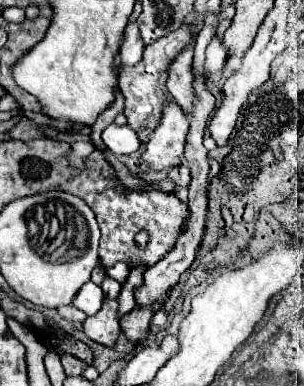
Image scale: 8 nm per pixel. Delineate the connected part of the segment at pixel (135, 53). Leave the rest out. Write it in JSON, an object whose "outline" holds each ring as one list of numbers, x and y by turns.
{"outline":[[132,21,132,23,126,25,124,37,126,39,124,39,124,45,120,49,122,65,136,65,142,59,142,49,144,49,144,43,142,43,142,37,140,37,136,21]]}

